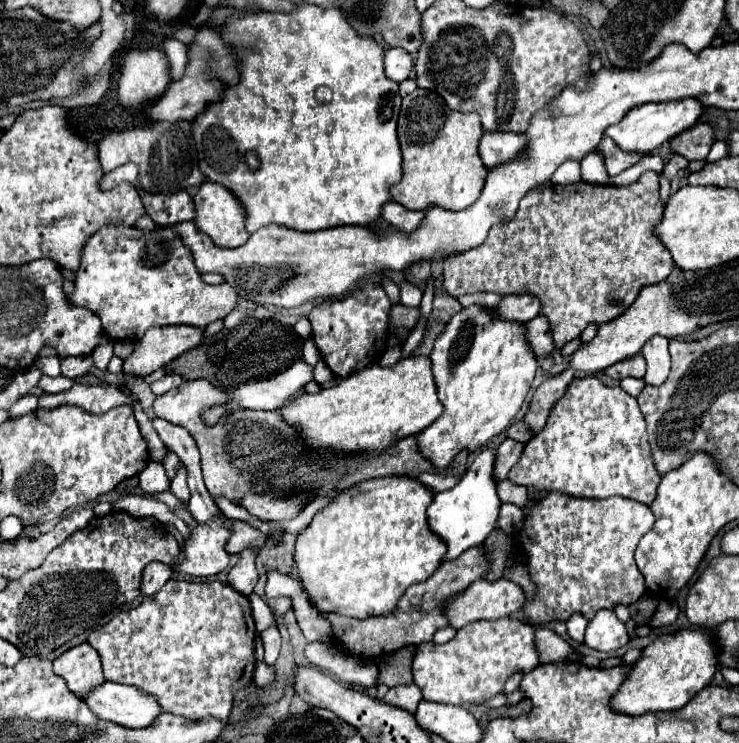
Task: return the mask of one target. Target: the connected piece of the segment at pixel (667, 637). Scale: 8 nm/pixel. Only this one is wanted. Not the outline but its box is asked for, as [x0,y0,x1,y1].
[609,630,717,716]

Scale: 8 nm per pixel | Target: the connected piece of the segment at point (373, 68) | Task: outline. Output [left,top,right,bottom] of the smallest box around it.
[193,4,401,234]

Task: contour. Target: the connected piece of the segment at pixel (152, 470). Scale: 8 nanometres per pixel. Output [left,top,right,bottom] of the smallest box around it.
[139,462,171,494]

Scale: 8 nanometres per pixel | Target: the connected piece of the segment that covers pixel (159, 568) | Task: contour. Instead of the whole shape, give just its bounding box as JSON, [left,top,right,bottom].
[141,562,173,596]

